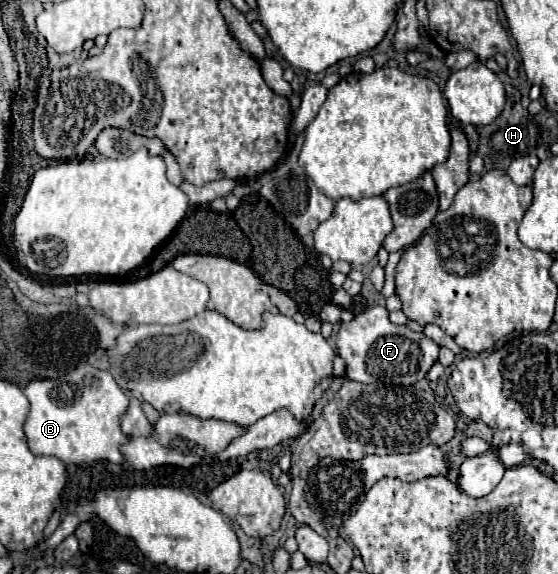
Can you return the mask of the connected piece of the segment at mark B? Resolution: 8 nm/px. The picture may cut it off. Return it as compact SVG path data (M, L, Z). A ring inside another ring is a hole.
M80 364L80 370L72 370L66 376L66 382L32 380L24 388L24 394L30 400L30 416L24 432L34 454L54 456L64 464L74 466L86 466L100 460L110 464L124 462L120 446L128 442L128 436L120 430L120 416L128 408L128 396L110 372Z

